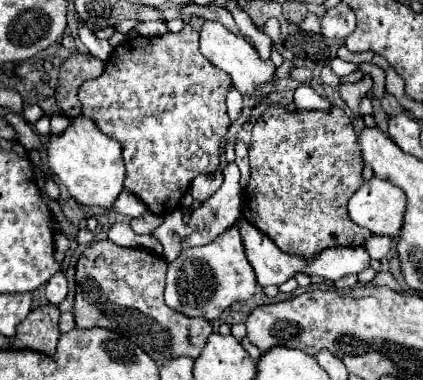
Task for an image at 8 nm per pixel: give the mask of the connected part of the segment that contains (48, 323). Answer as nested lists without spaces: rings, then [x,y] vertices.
[[[44,305],[30,311],[18,325],[18,349],[34,349],[44,355],[52,355],[60,337],[58,317],[60,311],[56,305]]]

